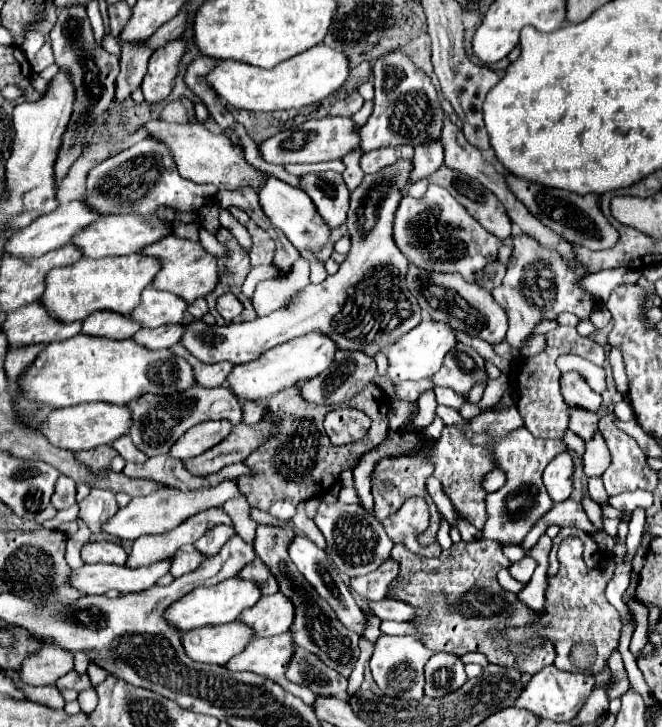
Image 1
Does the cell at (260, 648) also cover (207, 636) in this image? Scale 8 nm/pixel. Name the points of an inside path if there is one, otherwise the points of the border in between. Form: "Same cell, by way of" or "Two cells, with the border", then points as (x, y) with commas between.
Two cells, with the border (225, 666), (230, 659), (234, 658), (234, 655), (241, 653), (246, 648), (246, 645), (255, 638)

